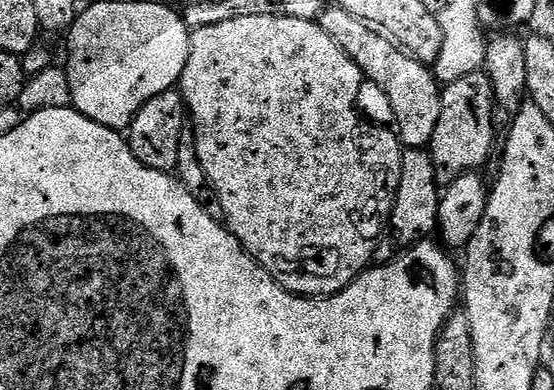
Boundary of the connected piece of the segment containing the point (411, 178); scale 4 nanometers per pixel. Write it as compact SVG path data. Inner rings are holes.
M405 148L401 154L401 173L399 174L399 190L393 199L393 213L387 224L393 228L393 244L378 243L373 251L373 260L377 264L390 264L396 260L399 250L408 250L414 244L432 237L438 231L439 206L442 189L435 178L435 162L431 162L428 151L423 148Z

